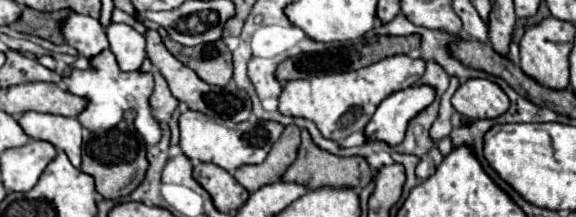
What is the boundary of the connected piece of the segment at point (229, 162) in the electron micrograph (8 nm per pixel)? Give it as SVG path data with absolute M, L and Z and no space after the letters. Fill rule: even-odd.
M191 109L179 117L179 127L181 127L179 145L189 159L215 163L215 165L227 169L229 173L233 173L241 165L263 163L267 153L271 151L271 147L275 145L275 141L281 137L281 133L285 129L281 123L259 121L257 117L251 117L249 121L239 123L235 127L225 127L225 125L211 121L205 113L191 111Z

